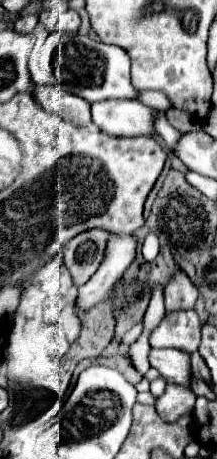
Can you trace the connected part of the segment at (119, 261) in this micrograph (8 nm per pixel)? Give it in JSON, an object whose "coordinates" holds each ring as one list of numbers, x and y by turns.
{"coordinates":[[111,234,101,266,89,278,87,284,77,288,79,316,81,316,81,312,85,312,91,306,95,306,97,302,101,302,107,296,107,292,117,284,117,280,133,264,135,254,137,254,137,244,139,244,139,240,135,234,127,234,127,236]]}

